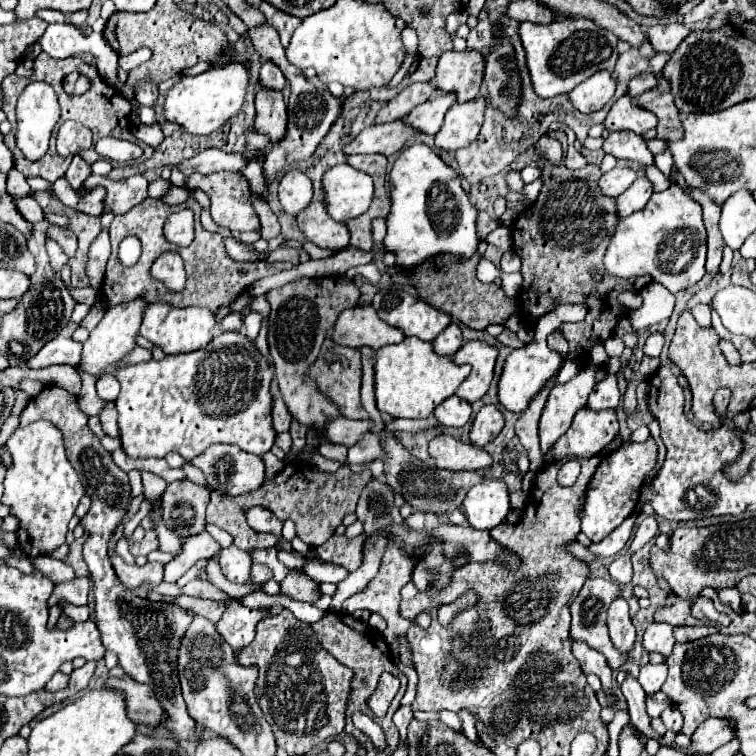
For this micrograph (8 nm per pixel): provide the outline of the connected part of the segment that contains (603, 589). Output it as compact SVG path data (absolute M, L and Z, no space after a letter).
M590 576L584 586L580 588L580 592L574 596L572 604L570 604L570 614L572 614L572 626L570 626L570 636L576 640L582 640L586 644L590 644L594 650L602 652L610 664L612 670L618 670L626 660L624 656L612 646L610 636L608 636L608 628L606 628L606 610L610 606L610 602L620 596L618 584L612 580L604 580L604 578L594 578Z

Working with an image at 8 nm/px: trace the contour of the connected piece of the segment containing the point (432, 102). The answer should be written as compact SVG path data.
M434 94L428 102L420 104L418 108L414 108L404 122L414 126L420 132L426 134L436 134L442 126L444 114L448 112L448 108L456 102L456 94Z

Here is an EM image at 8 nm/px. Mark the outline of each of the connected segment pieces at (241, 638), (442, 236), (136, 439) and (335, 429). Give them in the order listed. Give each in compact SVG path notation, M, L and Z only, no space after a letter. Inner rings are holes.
M228 598L222 604L226 610L222 618L216 622L216 630L236 652L252 642L256 624L262 618L262 614L258 610L250 610L242 606L236 598Z
M412 144L398 154L390 172L390 188L392 208L386 216L388 234L384 238L384 248L398 256L396 264L402 268L412 268L434 254L450 252L472 256L478 250L480 240L476 236L476 208L462 190L456 170L444 164L430 146ZM438 198L452 198L456 202L458 224L450 230L440 230L432 220L432 214L436 214L432 208L438 208Z
M224 332L212 338L212 342L200 352L188 352L184 356L166 356L156 362L140 362L130 366L114 364L106 368L104 374L112 374L122 390L116 398L118 408L118 426L122 448L130 458L164 458L168 452L178 452L182 458L192 460L204 448L216 442L238 444L250 454L264 456L274 444L274 428L270 418L270 382L274 378L274 368L266 358L254 348L242 332Z
M340 416L338 420L332 420L332 424L326 426L326 436L332 444L354 446L364 434L372 432L372 424L372 420L350 420Z

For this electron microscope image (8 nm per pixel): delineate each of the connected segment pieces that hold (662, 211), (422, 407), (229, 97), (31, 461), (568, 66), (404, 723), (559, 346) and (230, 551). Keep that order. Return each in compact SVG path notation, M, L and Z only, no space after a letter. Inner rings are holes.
M674 182L668 190L652 194L642 210L620 220L604 256L604 268L608 274L618 278L652 276L654 282L660 282L672 294L702 280L704 262L706 230L702 224L702 208Z
M416 336L404 338L400 344L382 346L376 350L376 404L380 412L392 418L428 418L434 408L452 396L466 380L470 368L458 366L450 356L436 356L432 344Z
M228 62L220 68L212 68L198 76L184 76L174 84L164 100L164 116L170 122L184 126L190 134L212 134L226 120L230 120L242 106L248 88L248 70L240 62Z
M36 420L24 428L16 428L6 448L12 454L14 466L6 472L2 502L10 506L10 514L20 518L16 532L18 546L32 558L48 554L64 544L68 522L86 490L66 458L64 436L52 422Z
M562 18L554 24L520 24L520 38L528 58L528 70L532 76L532 84L538 96L552 98L558 94L568 94L580 82L590 78L598 70L614 70L614 62L618 58L618 38L598 28L592 20L572 20ZM554 26L554 32L552 32Z
M400 706L394 714L394 724L400 730L400 740L407 741L408 724L412 720L412 708L410 706Z
M554 330L554 332L548 336L548 346L550 346L552 350L560 352L562 356L568 354L568 342L566 342L566 338L562 336L560 330Z
M230 546L230 548L220 550L218 558L220 558L222 572L224 572L224 576L228 580L232 580L236 584L248 584L250 582L252 562L250 562L248 552L244 552L244 550L236 548L236 546Z

